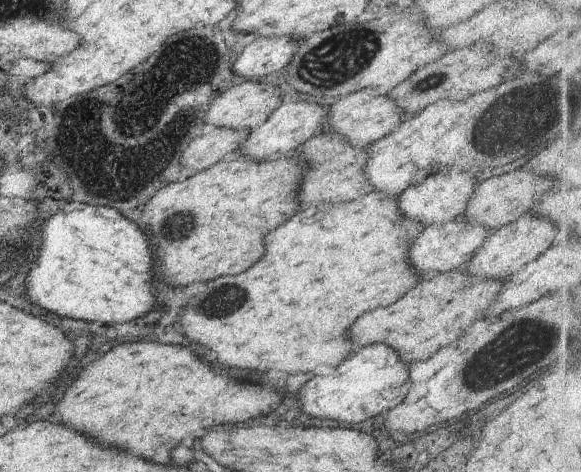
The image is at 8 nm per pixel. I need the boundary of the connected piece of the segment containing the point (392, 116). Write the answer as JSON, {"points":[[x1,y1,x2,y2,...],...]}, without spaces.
{"points":[[365,87,365,89,347,94,330,103,330,107,331,111,327,115,323,132,337,131,355,147,370,146,374,141,387,137,389,133,395,133,403,122,410,119,407,107,401,107,397,99,395,101,389,99,387,94,380,94,376,88]]}

